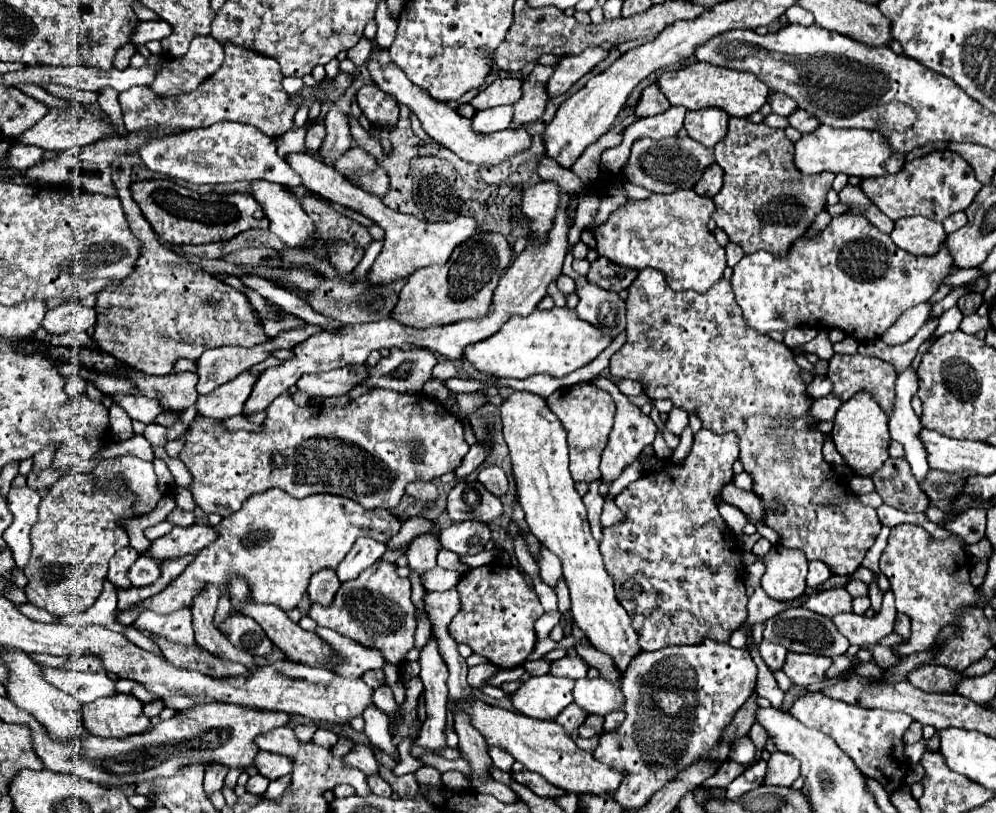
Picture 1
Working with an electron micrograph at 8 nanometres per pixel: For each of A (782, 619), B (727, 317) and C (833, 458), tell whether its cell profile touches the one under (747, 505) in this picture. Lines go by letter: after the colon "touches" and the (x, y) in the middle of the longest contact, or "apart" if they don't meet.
A: apart
B: touches (763, 503)
C: apart

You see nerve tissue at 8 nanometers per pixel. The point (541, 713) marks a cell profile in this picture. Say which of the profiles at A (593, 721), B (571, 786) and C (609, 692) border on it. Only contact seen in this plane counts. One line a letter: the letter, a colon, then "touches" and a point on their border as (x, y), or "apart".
A: apart
B: touches (535, 718)
C: touches (571, 691)

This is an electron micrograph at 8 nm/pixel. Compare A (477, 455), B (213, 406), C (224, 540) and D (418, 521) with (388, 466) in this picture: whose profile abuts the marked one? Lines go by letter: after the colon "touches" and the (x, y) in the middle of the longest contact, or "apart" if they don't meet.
A: touches (462, 459)
B: touches (209, 419)
C: touches (307, 496)
D: apart

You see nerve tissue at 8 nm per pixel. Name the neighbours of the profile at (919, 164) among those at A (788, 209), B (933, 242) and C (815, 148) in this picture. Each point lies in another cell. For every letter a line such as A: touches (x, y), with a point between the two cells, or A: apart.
A: apart
B: touches (919, 215)
C: touches (887, 174)

